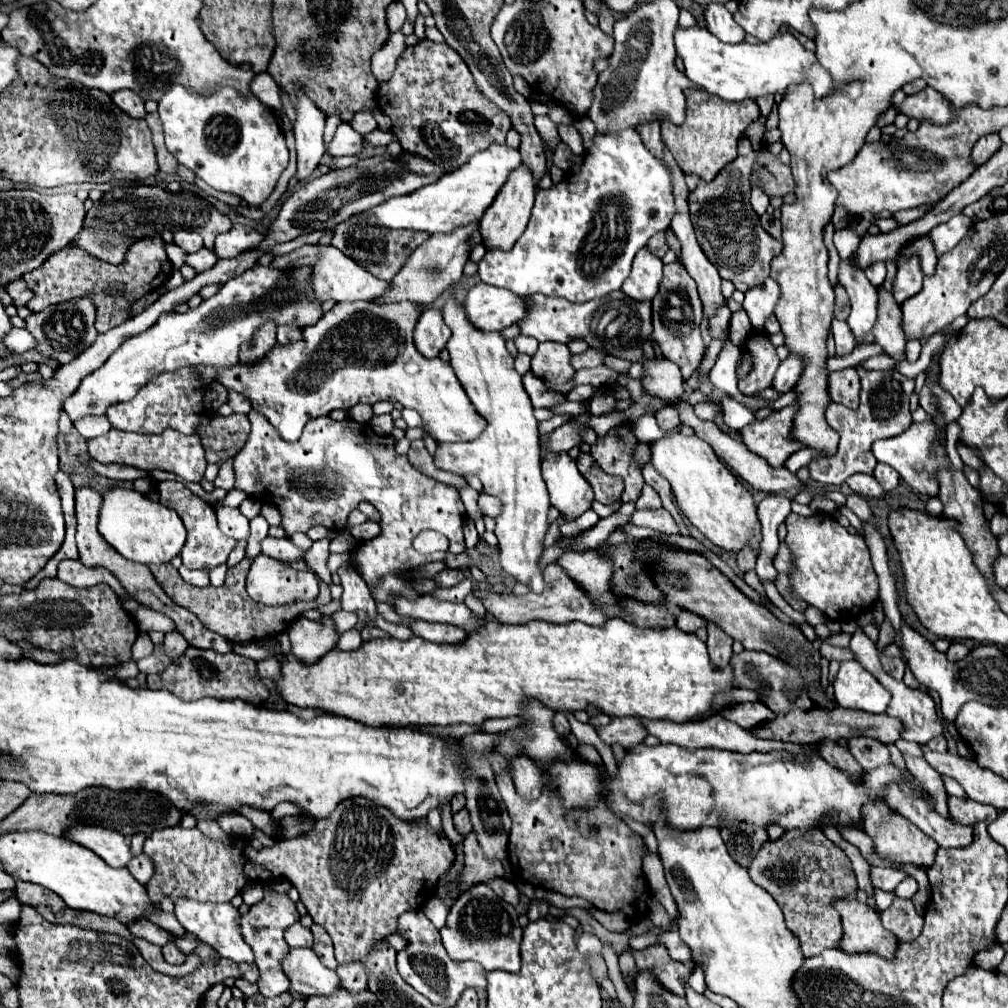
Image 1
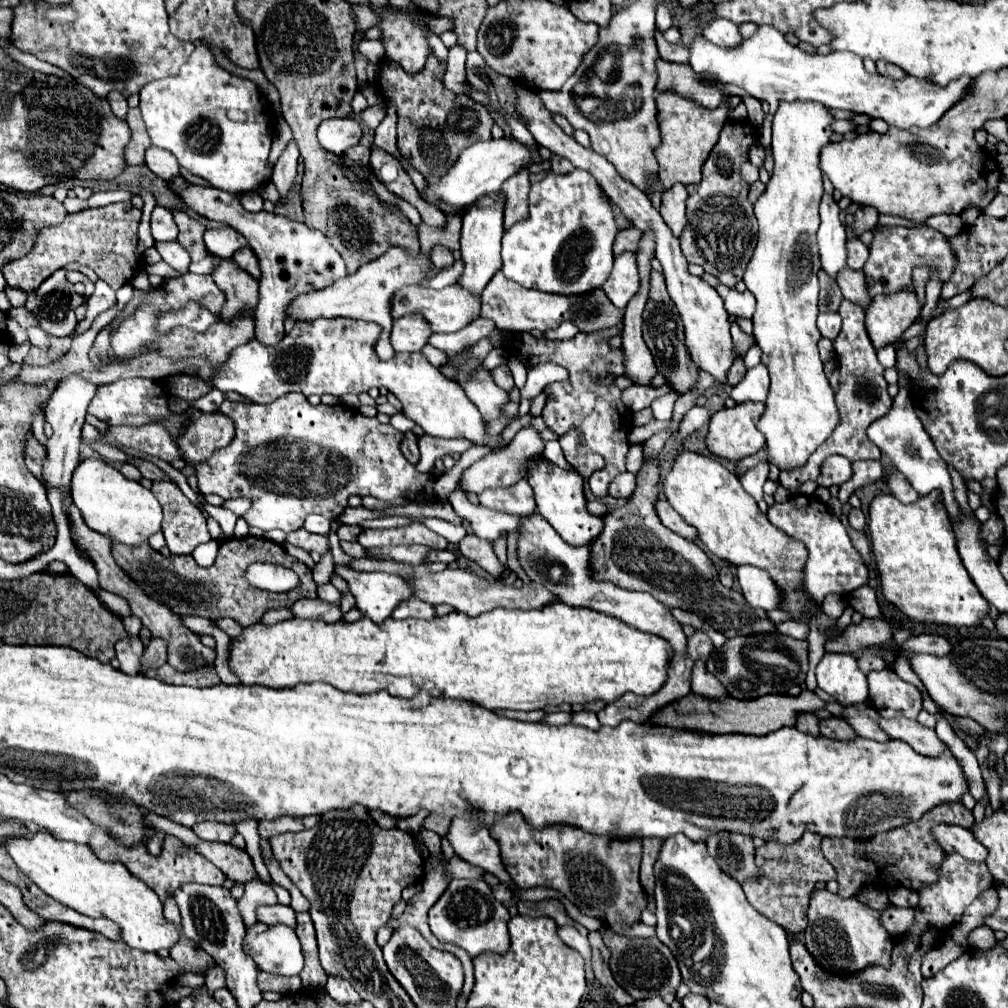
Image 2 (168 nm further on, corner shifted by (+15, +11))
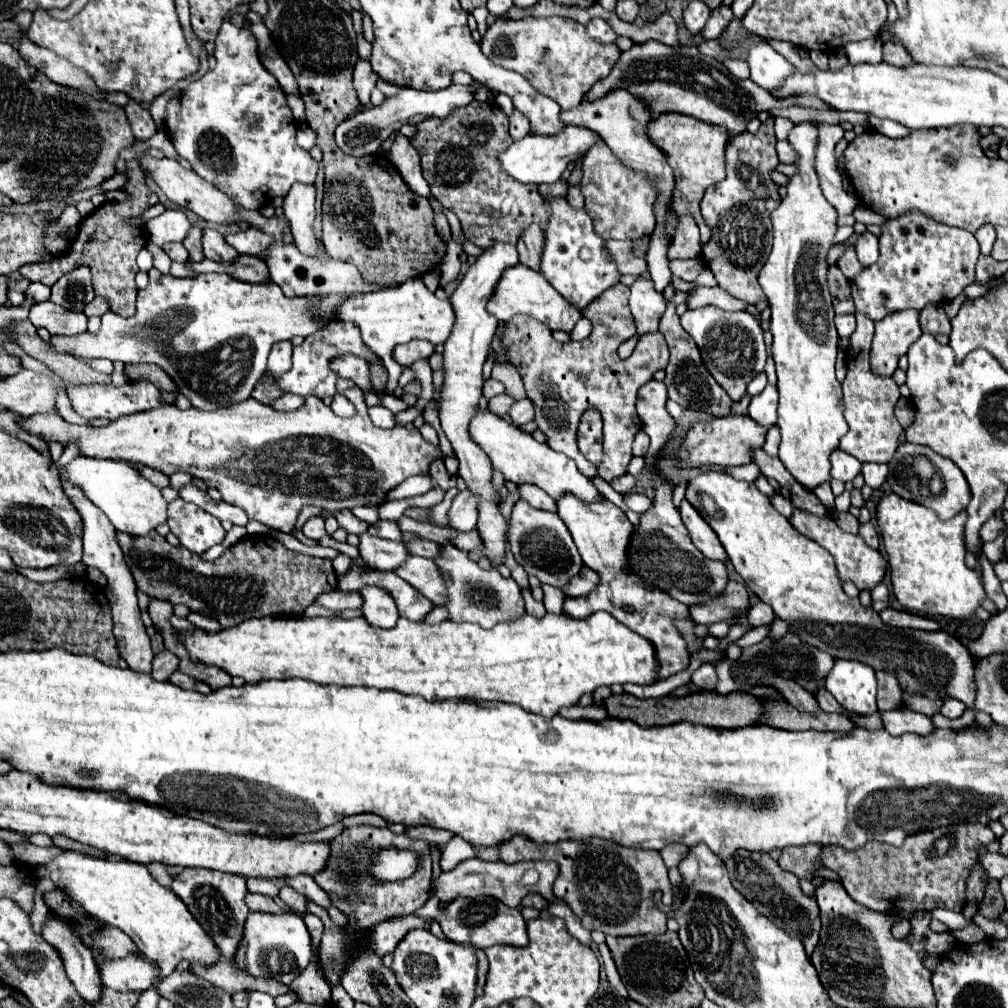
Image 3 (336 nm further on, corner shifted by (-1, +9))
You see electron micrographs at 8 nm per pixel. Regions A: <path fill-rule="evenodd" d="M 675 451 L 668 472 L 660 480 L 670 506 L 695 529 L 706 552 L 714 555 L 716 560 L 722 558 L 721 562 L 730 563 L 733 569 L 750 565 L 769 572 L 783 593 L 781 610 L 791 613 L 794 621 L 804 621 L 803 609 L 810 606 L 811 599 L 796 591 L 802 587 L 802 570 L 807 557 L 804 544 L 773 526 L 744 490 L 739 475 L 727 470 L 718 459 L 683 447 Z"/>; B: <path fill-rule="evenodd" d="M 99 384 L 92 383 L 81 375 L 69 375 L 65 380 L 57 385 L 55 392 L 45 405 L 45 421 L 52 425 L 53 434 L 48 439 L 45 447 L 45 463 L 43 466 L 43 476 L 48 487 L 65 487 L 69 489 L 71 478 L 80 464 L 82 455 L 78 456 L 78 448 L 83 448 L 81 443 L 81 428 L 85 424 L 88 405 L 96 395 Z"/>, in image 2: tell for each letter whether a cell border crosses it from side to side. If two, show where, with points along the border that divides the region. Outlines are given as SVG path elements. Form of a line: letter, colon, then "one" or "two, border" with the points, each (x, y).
A: one
B: one

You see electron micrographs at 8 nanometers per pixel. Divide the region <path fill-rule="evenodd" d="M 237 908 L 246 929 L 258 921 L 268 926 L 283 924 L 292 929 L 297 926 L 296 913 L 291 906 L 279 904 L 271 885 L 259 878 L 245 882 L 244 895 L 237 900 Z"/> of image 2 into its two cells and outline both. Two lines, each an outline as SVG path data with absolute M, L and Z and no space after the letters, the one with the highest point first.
M254 878L245 882L245 890L242 898L237 900L237 908L246 929L252 928L257 924L257 911L261 906L273 906L279 904L274 889L269 883L263 882L259 878Z
M289 905L261 906L257 911L257 920L268 926L283 924L292 929L297 926L296 913Z

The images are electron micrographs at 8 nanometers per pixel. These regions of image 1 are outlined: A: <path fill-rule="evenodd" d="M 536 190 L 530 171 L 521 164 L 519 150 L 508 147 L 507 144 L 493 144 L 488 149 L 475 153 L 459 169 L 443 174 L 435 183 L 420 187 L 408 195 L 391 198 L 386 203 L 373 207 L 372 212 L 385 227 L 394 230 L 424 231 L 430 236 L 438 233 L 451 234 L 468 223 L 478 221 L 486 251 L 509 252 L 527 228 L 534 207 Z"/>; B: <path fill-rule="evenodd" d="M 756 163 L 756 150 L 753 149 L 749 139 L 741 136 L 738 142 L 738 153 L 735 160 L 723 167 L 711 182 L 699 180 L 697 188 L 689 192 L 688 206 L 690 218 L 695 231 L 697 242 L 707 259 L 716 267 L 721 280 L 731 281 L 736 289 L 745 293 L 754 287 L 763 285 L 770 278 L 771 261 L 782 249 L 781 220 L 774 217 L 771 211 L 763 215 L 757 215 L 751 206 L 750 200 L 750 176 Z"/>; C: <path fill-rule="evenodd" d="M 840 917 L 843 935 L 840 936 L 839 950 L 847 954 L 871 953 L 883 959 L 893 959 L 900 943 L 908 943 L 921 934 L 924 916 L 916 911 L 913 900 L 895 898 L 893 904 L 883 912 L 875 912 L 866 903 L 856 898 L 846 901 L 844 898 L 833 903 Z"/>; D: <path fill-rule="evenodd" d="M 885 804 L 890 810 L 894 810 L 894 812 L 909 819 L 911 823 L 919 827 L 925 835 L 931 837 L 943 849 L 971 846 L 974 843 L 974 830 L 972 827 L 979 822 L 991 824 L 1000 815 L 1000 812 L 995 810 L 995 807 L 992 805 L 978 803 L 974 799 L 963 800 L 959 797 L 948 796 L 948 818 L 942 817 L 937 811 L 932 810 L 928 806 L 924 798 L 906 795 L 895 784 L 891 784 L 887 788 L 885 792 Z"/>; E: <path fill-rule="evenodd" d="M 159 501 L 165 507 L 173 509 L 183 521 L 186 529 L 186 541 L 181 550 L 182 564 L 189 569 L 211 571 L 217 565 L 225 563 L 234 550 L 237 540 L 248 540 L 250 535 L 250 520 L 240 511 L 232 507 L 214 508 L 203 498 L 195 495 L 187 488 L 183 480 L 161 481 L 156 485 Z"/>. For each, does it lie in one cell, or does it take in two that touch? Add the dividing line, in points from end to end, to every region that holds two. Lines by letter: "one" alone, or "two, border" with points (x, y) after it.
A: two, border (521, 165), (506, 178), (501, 190), (477, 220)
B: two, border (760, 217), (760, 224), (779, 240)
C: two, border (880, 913), (881, 923), (898, 943)
D: two, border (948, 817), (952, 822), (968, 825), (971, 828)
E: two, border (216, 508), (215, 514), (218, 528), (236, 540)

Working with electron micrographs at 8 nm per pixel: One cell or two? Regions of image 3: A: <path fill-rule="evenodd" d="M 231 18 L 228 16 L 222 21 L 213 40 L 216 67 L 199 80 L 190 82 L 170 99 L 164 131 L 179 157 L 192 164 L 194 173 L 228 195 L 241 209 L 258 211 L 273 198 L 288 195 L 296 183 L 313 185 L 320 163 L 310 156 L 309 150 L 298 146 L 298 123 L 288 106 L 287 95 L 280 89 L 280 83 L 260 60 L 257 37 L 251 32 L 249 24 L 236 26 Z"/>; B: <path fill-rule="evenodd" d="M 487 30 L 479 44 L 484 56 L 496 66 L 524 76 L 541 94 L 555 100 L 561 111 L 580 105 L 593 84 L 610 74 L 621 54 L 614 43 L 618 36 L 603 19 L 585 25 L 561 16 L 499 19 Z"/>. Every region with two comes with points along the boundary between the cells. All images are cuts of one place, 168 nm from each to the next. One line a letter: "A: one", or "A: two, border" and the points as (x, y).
A: one
B: two, border (585, 25), (586, 34), (591, 39), (601, 43), (613, 43)

